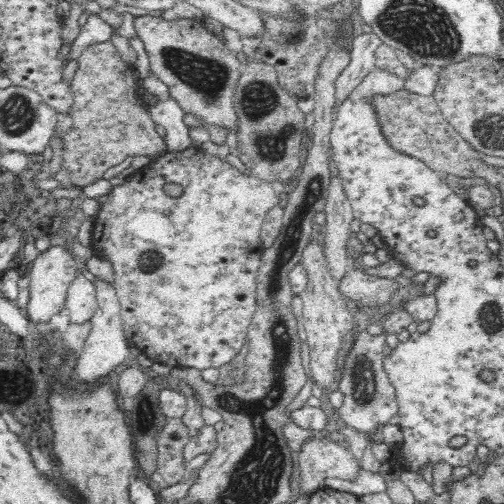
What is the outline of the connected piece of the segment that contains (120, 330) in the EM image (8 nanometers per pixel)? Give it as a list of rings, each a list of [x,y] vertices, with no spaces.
[[[95,278],[94,282],[97,307],[90,318],[91,332],[75,360],[73,375],[78,377],[78,381],[86,381],[87,384],[93,384],[94,381],[106,376],[114,370],[115,366],[120,365],[127,359],[127,356],[130,356],[130,350],[126,344],[125,327],[122,326],[117,287],[115,284],[108,284],[102,278]]]

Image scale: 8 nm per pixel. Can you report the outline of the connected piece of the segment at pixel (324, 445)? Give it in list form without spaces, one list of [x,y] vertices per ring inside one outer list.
[[[324,434],[309,438],[299,451],[300,495],[323,488],[326,479],[352,480],[360,477],[361,460]]]

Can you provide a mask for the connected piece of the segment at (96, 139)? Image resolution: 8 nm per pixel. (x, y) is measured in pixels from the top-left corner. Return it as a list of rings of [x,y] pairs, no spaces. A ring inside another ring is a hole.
[[[111,41],[88,48],[78,58],[78,69],[72,80],[74,108],[70,114],[59,114],[56,136],[63,136],[62,166],[72,171],[76,187],[94,184],[104,172],[128,156],[148,156],[166,150],[164,138],[158,135],[143,97],[135,90],[133,67],[123,62]]]

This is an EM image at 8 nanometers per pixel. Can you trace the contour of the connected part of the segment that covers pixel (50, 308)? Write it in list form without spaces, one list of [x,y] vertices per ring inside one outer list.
[[[53,244],[46,252],[41,252],[33,260],[30,270],[30,302],[27,306],[29,320],[36,323],[48,324],[54,314],[60,313],[65,308],[67,292],[74,279],[80,274],[79,260],[72,256],[62,244]]]

